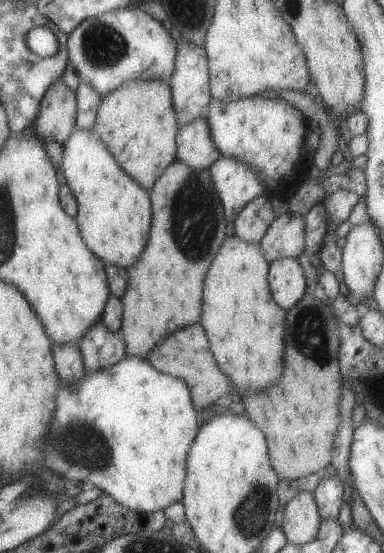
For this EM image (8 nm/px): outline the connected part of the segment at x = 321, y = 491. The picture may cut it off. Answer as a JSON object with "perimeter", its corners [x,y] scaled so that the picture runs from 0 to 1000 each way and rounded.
{"perimeter":[[[844,857],[818,892],[836,940],[880,940],[880,926],[891,915],[896,875],[885,861]]]}

